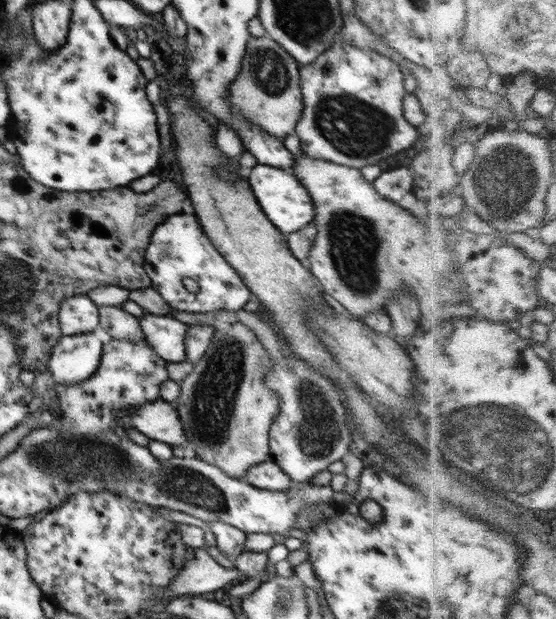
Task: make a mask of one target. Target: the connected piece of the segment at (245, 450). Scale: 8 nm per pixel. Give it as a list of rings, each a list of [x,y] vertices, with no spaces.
[[[239,321],[224,327],[215,327],[206,353],[196,362],[194,369],[180,381],[180,397],[172,404],[178,410],[188,443],[196,456],[219,467],[232,478],[246,479],[250,466],[270,460],[270,427],[280,413],[278,392],[266,386],[266,375],[272,371],[269,355],[258,337]]]

